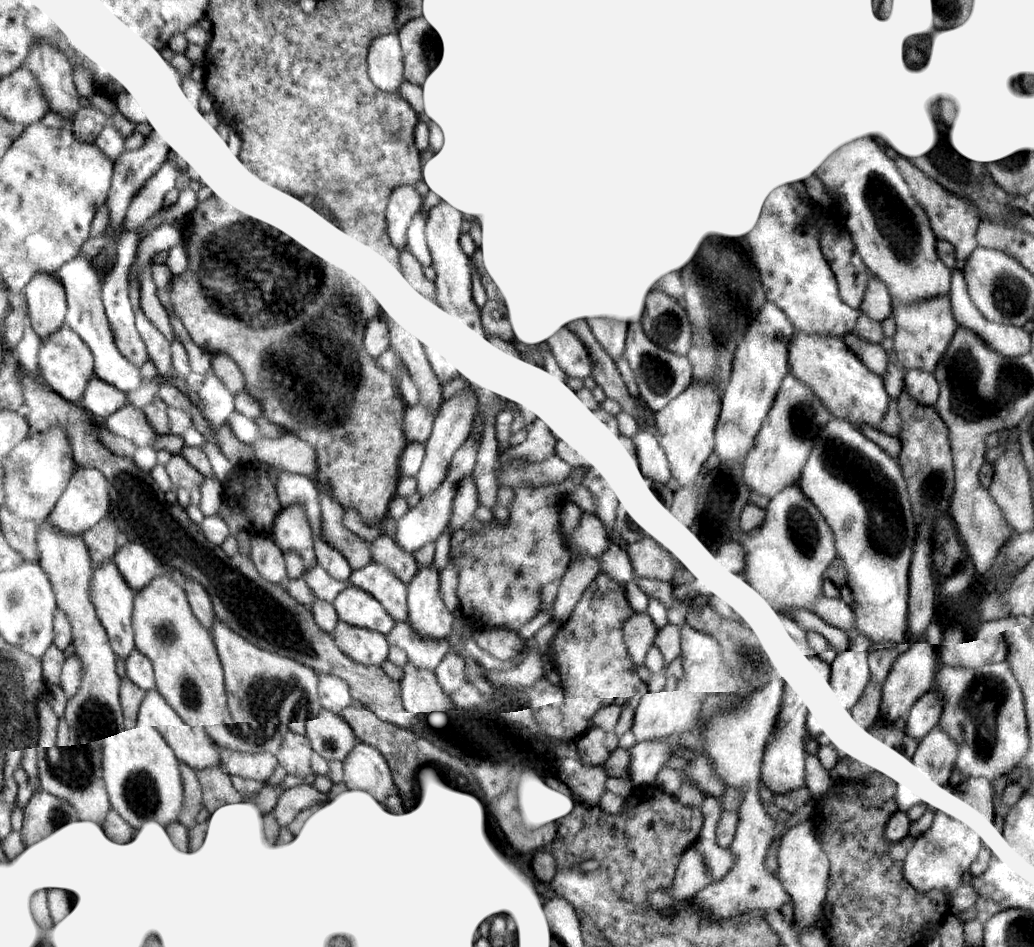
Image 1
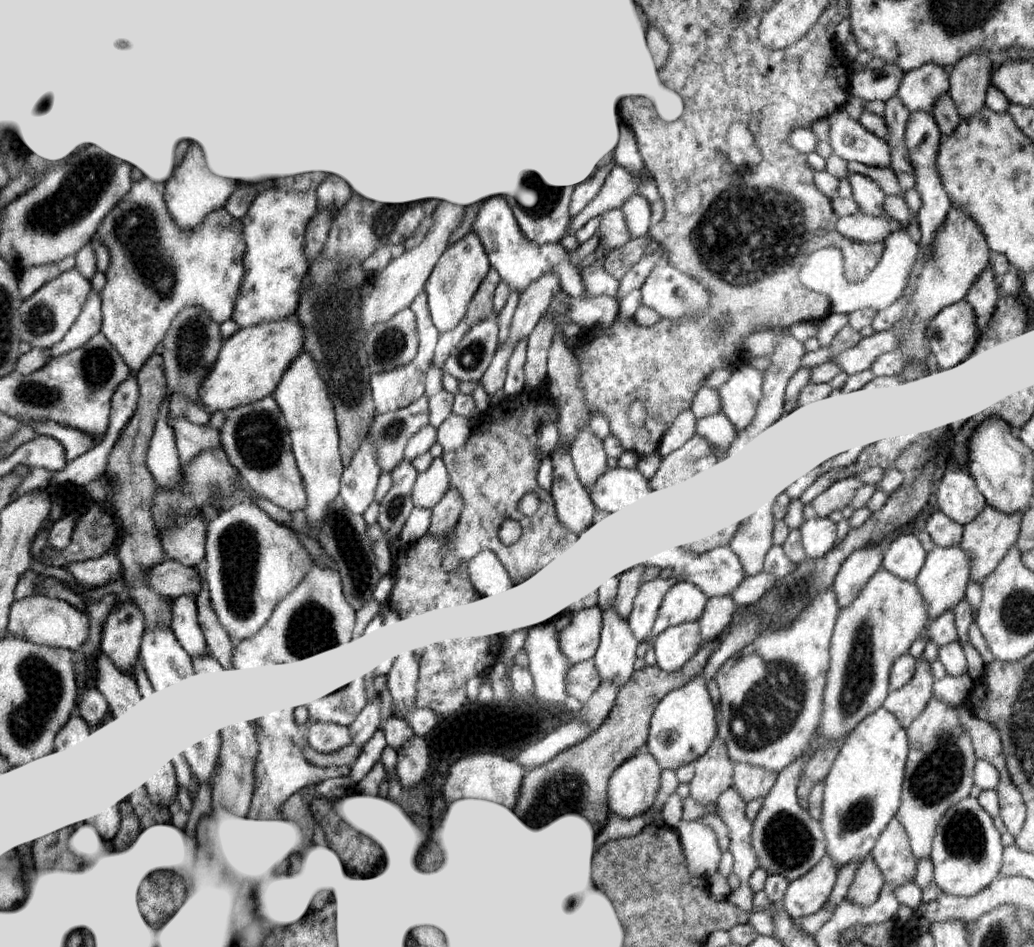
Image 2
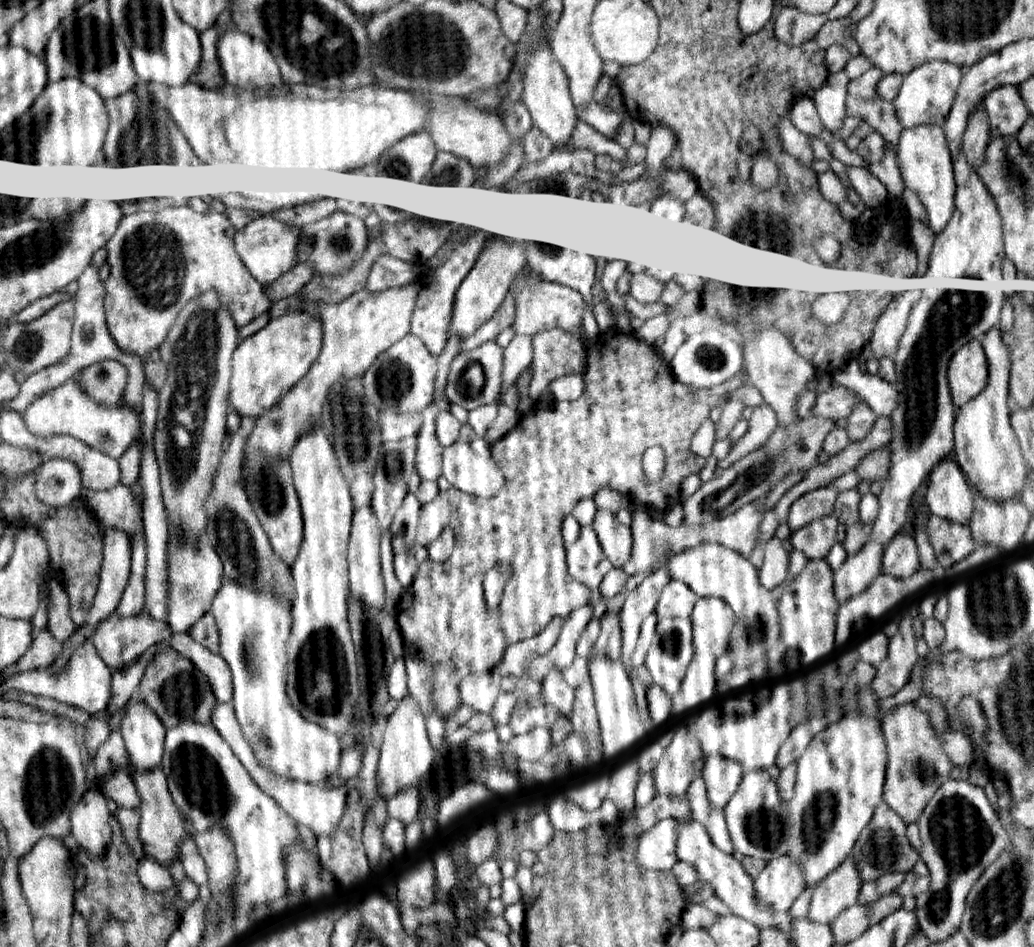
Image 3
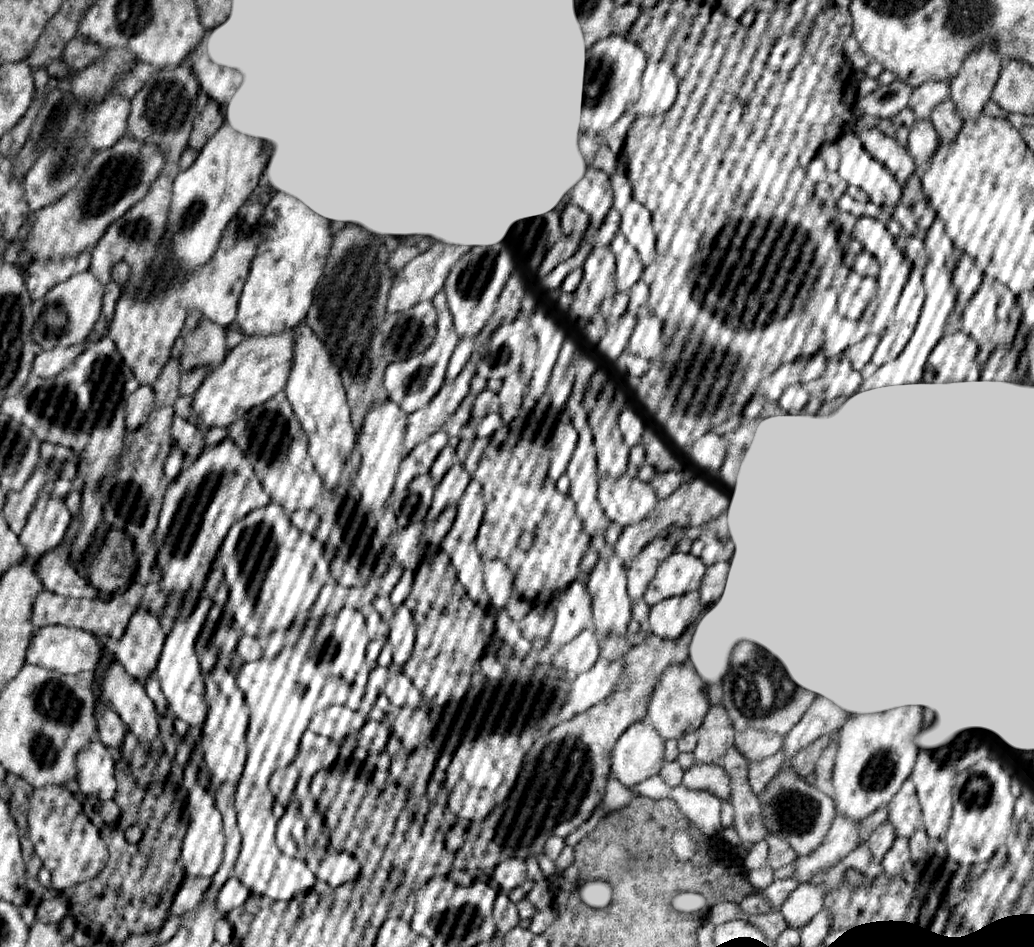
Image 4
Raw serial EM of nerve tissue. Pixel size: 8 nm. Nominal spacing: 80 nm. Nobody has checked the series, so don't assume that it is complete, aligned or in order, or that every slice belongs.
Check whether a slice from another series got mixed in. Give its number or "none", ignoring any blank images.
none

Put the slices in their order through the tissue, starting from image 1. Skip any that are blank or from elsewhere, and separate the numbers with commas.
1, 4, 2, 3

